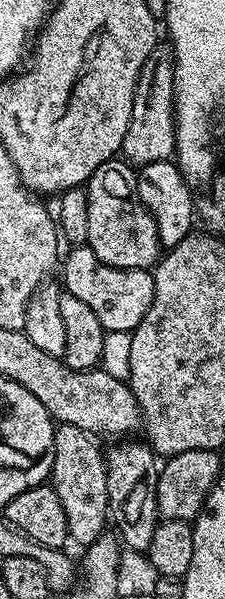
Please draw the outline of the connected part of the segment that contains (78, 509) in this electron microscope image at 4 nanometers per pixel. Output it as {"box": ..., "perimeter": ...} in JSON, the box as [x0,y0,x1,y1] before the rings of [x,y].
{"box":[51,425,109,545],"perimeter":[[[61,425],[53,432],[53,474],[51,486],[59,493],[59,501],[63,501],[63,513],[67,513],[67,529],[70,540],[75,544],[88,545],[94,543],[107,527],[109,515],[109,498],[107,497],[107,473],[103,462],[102,448],[97,448],[98,440],[89,432],[75,425]]]}

